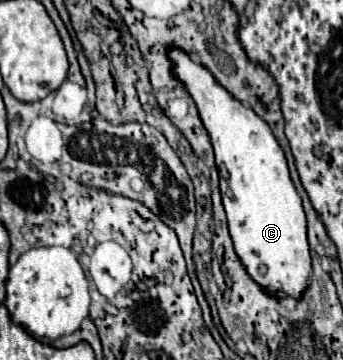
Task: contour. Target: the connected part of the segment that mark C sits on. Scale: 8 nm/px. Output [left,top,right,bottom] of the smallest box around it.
[169,49,311,299]

